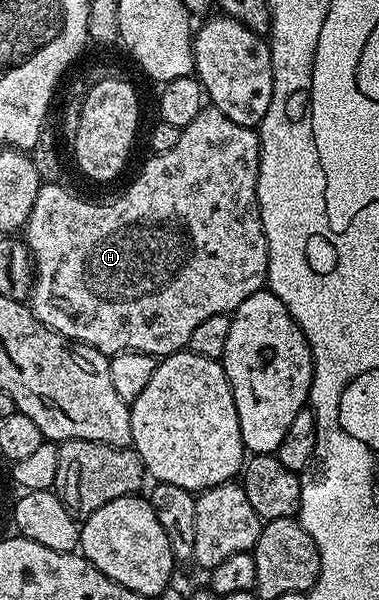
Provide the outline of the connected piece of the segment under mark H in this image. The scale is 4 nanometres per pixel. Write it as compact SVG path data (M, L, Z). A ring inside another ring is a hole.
M206 105L199 112L199 116L191 120L191 124L181 127L179 144L175 144L171 152L149 156L142 164L137 179L126 188L125 195L107 203L106 206L84 202L83 199L68 194L61 184L42 184L35 196L35 208L31 208L31 216L23 231L23 241L33 256L33 289L29 292L27 302L35 317L44 326L50 326L72 342L82 342L106 356L123 352L164 356L186 349L191 340L191 332L195 332L195 328L199 328L203 320L211 320L211 316L220 314L232 315L233 311L239 308L239 304L247 300L247 296L255 296L255 292L266 289L269 281L269 249L267 236L263 232L261 204L257 197L260 155L261 140L254 127L235 124L235 120L227 120L227 116L219 112L219 108Z

